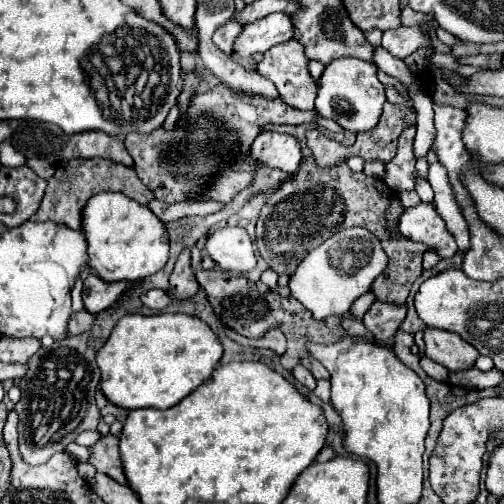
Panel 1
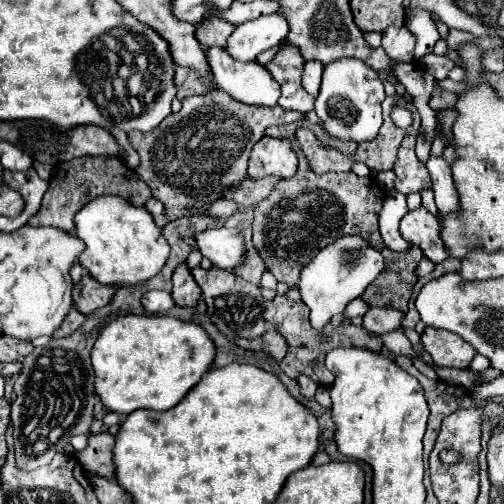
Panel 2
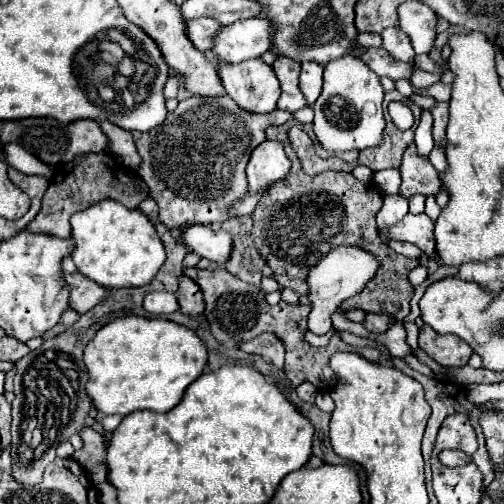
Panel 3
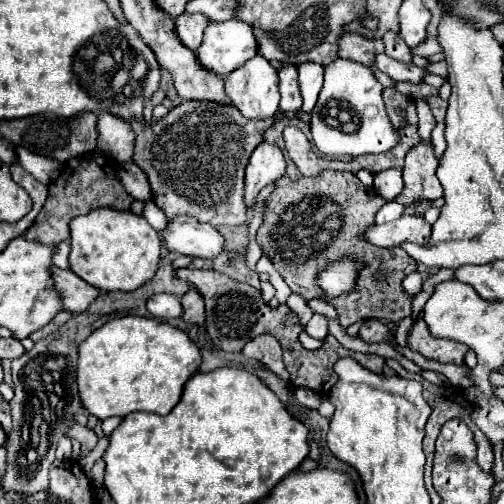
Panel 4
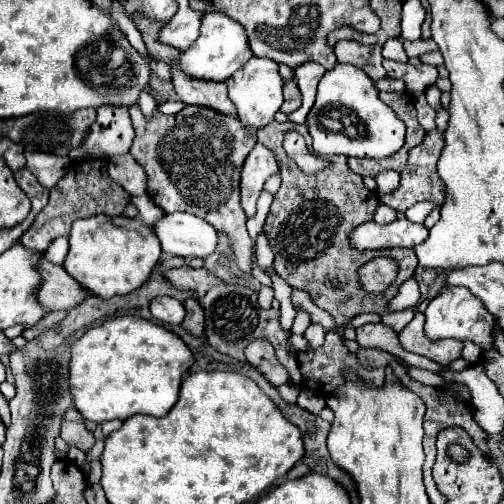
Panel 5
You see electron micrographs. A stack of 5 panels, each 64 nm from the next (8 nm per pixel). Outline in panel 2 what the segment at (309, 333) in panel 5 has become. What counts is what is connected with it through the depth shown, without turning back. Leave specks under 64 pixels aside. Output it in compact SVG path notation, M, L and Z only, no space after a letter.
M346 234L326 248L318 250L312 260L300 270L298 292L302 302L310 308L310 324L322 330L334 316L344 314L346 304L364 294L370 282L384 270L384 258L380 250L368 244L360 234Z

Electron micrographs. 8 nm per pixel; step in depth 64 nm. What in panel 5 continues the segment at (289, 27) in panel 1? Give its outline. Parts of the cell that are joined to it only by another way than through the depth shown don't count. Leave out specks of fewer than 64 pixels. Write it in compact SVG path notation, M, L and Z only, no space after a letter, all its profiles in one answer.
M212 14L212 16L202 16L202 28L200 28L200 38L192 48L182 52L180 64L184 66L184 72L192 78L204 78L204 80L216 80L224 82L228 76L232 76L238 68L242 68L250 58L252 50L248 44L248 36L242 24L236 20L224 16L224 14Z

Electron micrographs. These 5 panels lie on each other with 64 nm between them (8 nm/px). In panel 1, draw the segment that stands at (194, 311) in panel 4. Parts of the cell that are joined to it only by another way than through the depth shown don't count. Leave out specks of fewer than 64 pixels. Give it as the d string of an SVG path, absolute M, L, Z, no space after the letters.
M188 246L180 252L180 256L176 260L174 272L170 276L170 288L174 290L176 298L190 298L200 290L200 286L194 278L194 272L190 268L190 248Z

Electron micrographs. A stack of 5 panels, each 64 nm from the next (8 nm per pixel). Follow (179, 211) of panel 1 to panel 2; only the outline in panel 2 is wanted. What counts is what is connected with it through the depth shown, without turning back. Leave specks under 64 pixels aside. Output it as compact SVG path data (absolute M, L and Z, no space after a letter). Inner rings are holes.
M150 198L150 200L144 204L144 208L146 208L154 218L166 218L166 208L164 208L164 204L162 204L160 200L156 200L156 198ZM216 200L212 202L208 208L206 208L206 214L212 214L212 216L218 216L218 218L228 218L230 214L236 212L236 204L232 200Z

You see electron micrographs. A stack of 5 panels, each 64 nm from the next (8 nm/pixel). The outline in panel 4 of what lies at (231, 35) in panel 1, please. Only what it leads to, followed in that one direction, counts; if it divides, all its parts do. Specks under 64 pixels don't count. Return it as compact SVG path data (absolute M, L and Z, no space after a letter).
M184 12L176 18L176 34L180 36L182 44L186 44L190 50L198 50L208 24L210 24L210 20L206 16Z

